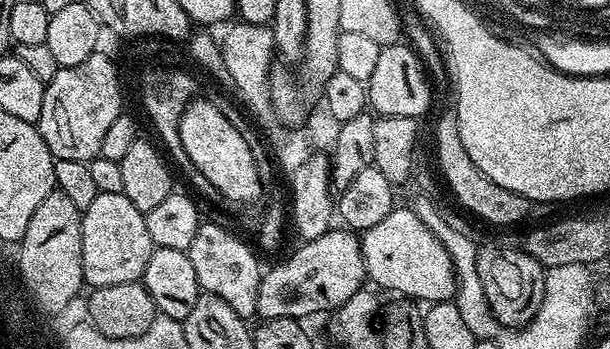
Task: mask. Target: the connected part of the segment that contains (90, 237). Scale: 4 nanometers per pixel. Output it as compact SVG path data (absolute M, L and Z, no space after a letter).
M105 193L99 194L93 205L82 212L82 216L81 261L84 284L94 289L140 282L153 250L144 212L138 211L133 201L126 199L123 194Z

